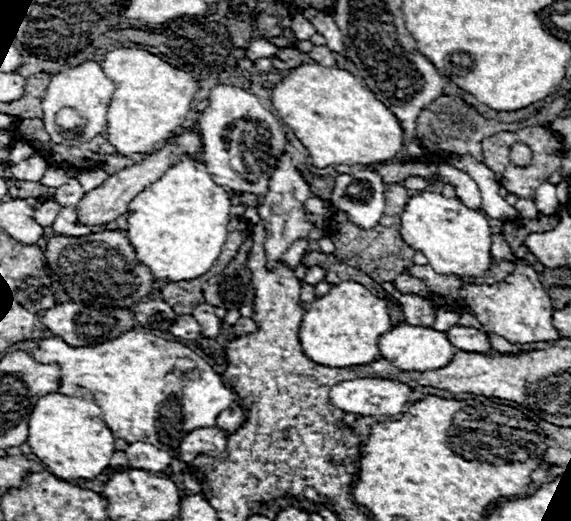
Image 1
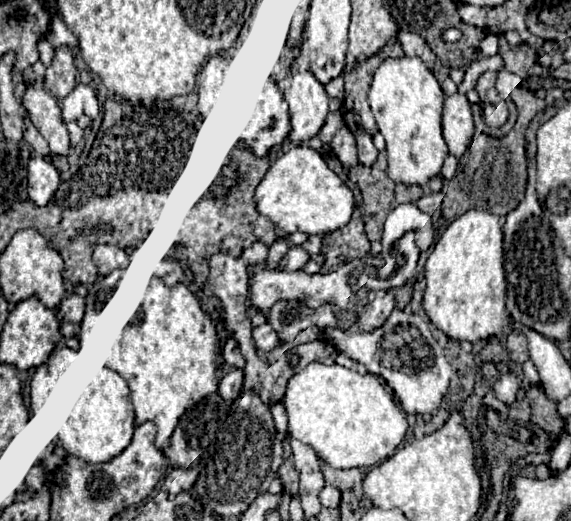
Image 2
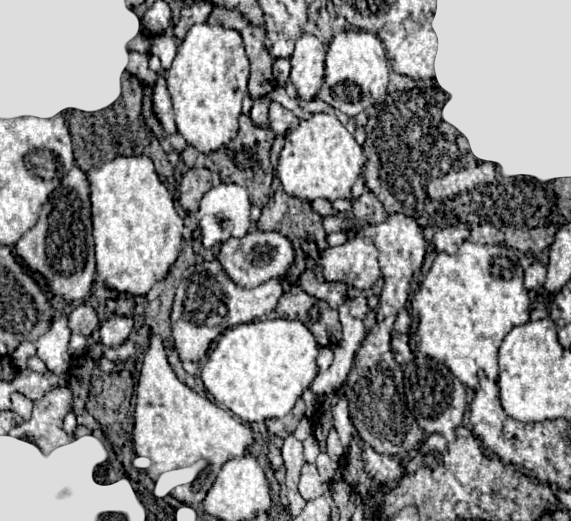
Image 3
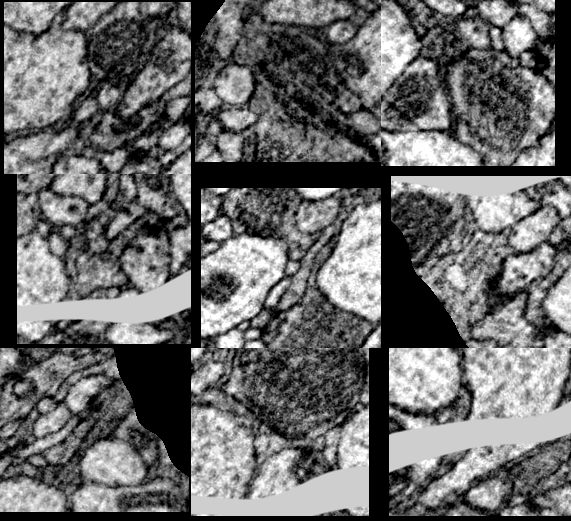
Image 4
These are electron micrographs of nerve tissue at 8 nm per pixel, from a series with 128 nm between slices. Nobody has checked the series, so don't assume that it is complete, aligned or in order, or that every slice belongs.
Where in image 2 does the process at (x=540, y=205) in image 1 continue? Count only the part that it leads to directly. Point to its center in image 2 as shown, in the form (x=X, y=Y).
(x=487, y=47)

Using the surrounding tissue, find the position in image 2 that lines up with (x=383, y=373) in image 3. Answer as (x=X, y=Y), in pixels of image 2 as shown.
(x=233, y=429)

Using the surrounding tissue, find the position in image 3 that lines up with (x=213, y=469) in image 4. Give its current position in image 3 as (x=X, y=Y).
(x=418, y=25)

